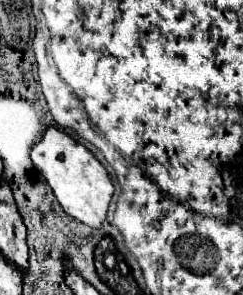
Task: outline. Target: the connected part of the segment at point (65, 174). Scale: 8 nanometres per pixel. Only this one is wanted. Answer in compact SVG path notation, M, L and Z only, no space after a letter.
M50 125L44 131L42 139L32 147L32 163L34 163L34 167L38 167L38 171L42 171L44 179L52 187L58 203L70 217L74 217L80 223L90 225L94 229L102 227L114 187L112 187L112 181L110 181L106 169L84 145L74 141L70 135L62 133L58 127Z

